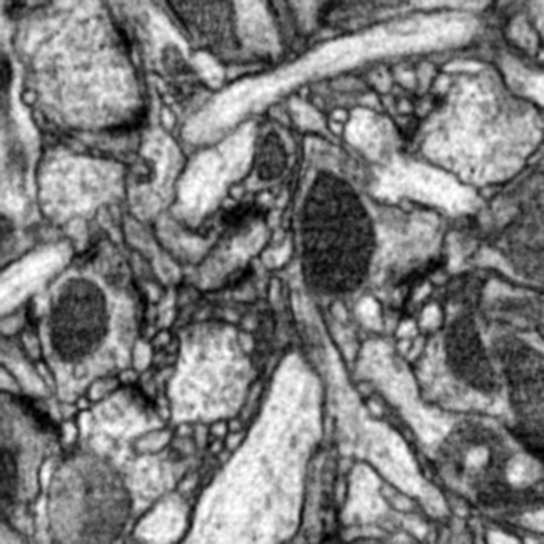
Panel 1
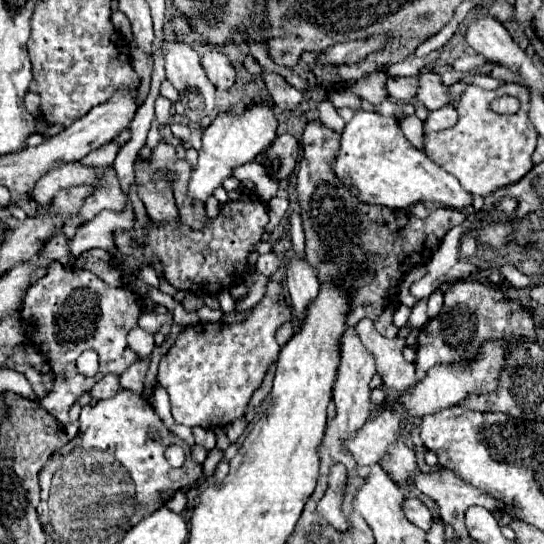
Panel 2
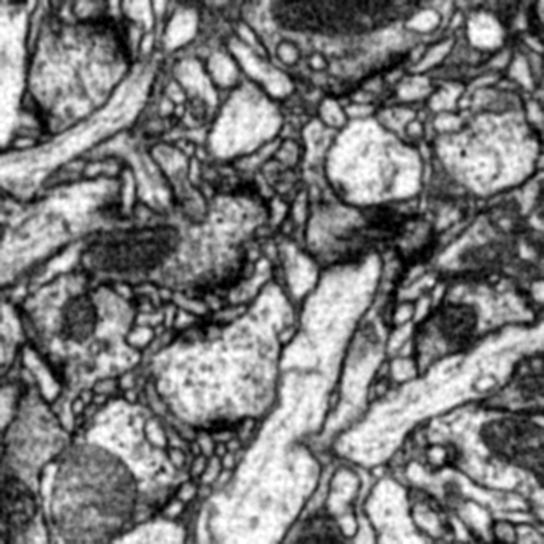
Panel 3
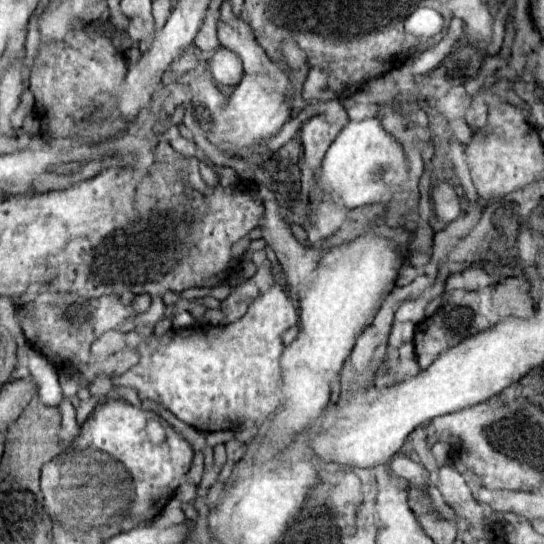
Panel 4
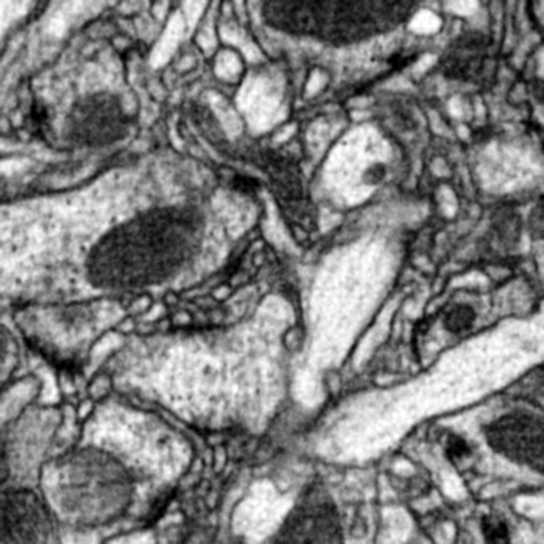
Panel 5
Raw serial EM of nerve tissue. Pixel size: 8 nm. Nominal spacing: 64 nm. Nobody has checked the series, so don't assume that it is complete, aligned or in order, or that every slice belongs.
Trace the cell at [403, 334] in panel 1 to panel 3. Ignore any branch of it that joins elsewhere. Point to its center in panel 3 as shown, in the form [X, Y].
[423, 306]

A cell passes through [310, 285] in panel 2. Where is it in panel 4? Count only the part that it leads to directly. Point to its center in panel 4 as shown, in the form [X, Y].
[299, 262]

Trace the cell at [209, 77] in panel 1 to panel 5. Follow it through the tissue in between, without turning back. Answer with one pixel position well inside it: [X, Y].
[229, 67]

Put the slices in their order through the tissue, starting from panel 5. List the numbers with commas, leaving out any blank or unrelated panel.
5, 4, 3, 2, 1

